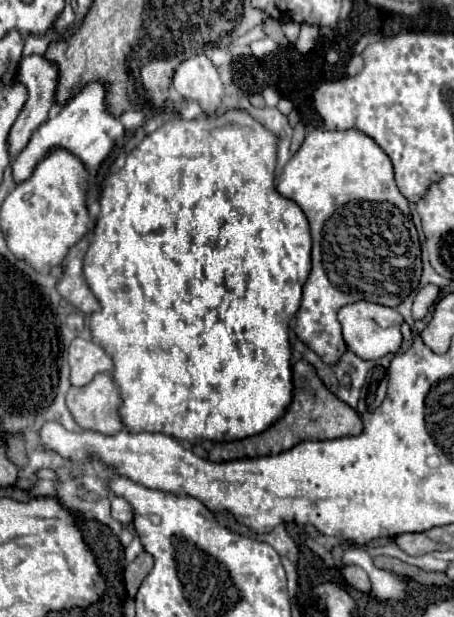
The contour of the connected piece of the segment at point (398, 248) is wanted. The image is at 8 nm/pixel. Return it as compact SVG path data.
M317 128L305 136L299 152L289 160L277 184L279 194L291 198L301 206L313 236L313 252L311 252L311 274L303 288L303 302L295 316L295 334L297 338L309 346L325 364L333 366L347 352L347 344L341 338L337 312L345 304L353 304L359 300L383 304L389 308L397 308L417 286L421 280L421 248L415 226L411 226L411 214L407 198L399 192L393 180L393 166L389 156L363 132L343 130L329 132L325 128Z

